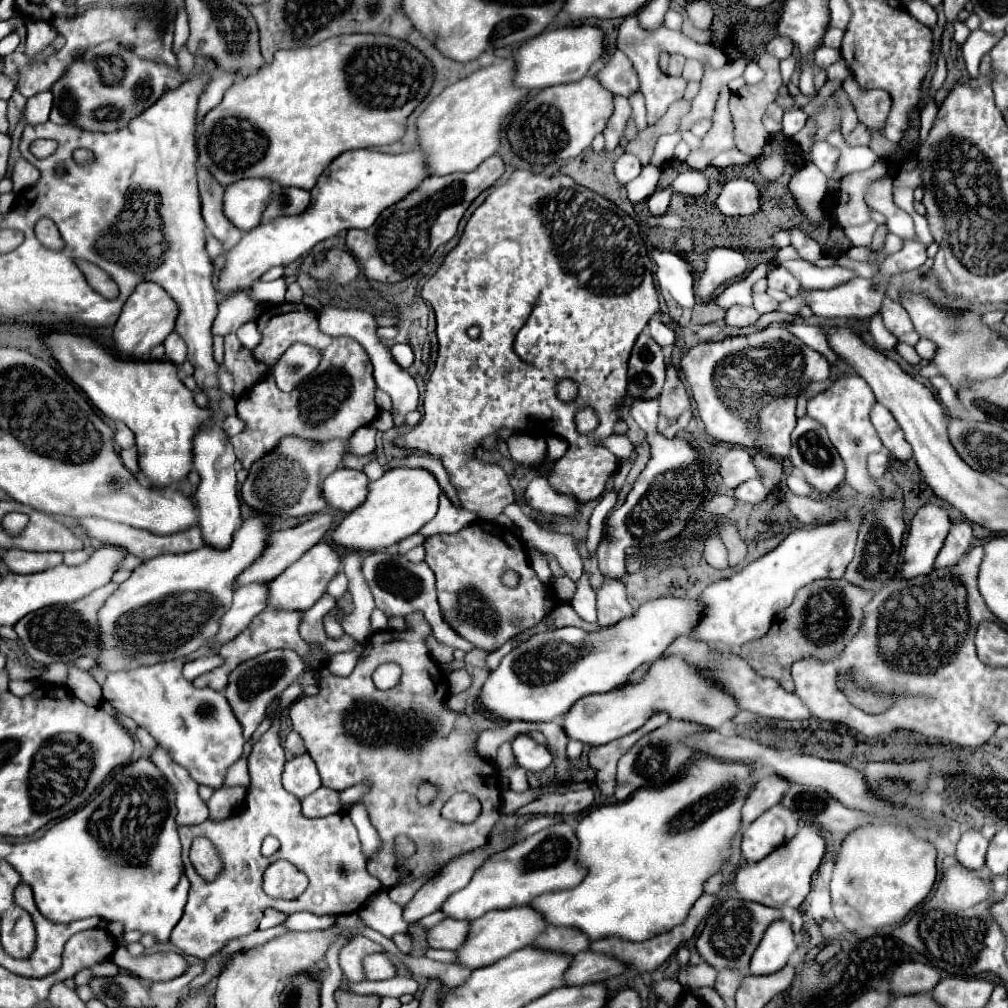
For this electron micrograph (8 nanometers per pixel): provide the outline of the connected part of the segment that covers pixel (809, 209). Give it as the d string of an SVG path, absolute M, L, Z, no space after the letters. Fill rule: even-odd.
M807 164L807 168L803 166L793 174L789 192L811 224L821 224L825 220L821 212L821 198L827 194L827 178L815 164Z

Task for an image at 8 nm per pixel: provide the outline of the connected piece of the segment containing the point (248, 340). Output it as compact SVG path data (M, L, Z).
M245 322L239 330L237 330L237 338L243 346L247 348L255 348L261 342L261 334L257 332L257 324L255 322Z

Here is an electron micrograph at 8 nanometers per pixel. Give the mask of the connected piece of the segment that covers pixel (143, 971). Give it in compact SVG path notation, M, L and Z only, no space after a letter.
M119 946L111 958L119 968L133 972L135 976L151 982L173 980L187 970L187 956L179 952L155 952L147 956L129 956L125 946Z

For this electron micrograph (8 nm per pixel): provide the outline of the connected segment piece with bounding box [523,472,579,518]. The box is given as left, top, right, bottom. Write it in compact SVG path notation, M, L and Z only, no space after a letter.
M541 472L537 478L533 478L523 494L525 502L533 508L533 510L541 510L547 514L555 514L555 516L565 516L565 518L573 518L579 512L577 502L571 496L563 496L557 494L545 480L547 476Z

